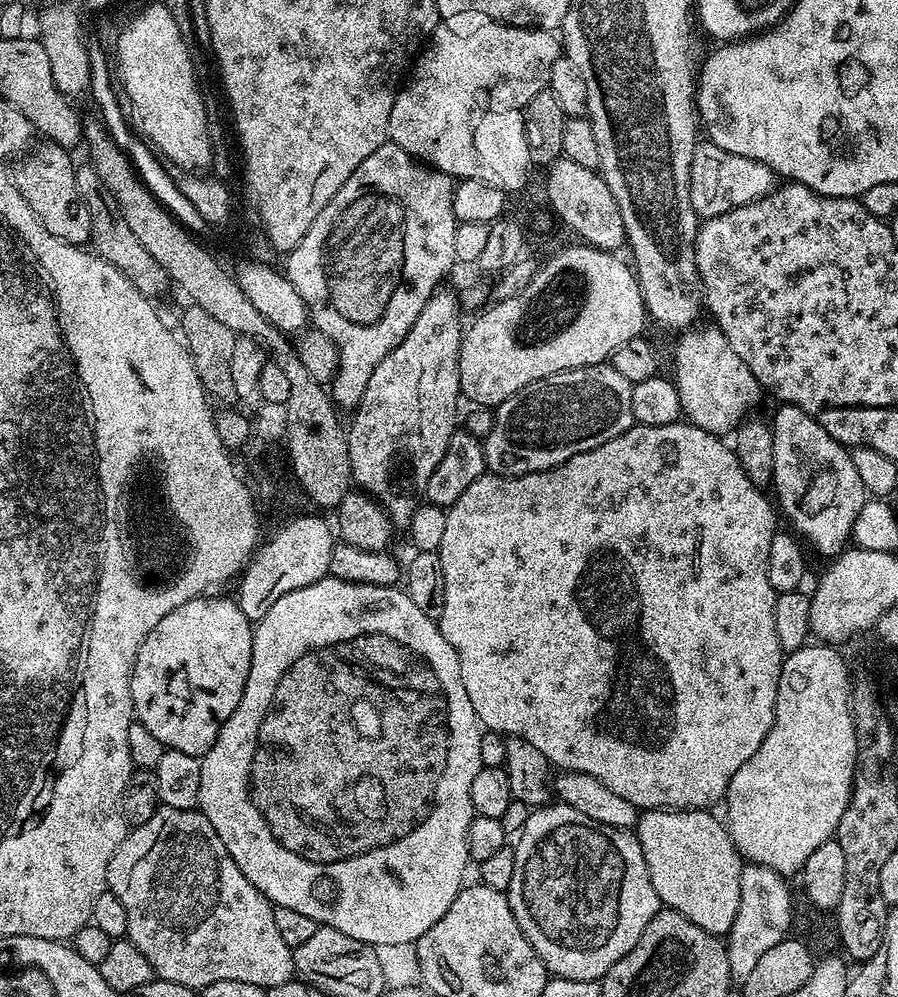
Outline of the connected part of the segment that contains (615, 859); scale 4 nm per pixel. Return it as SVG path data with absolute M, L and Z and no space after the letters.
M553 802L531 809L514 847L514 878L506 893L510 910L553 977L599 981L618 958L630 954L634 942L642 938L642 930L650 926L650 918L660 912L662 905L650 882L642 846L631 831L606 826L586 818L574 806Z

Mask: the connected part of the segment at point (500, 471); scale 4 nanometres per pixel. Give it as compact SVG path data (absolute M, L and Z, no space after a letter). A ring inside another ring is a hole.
M608 362L562 370L522 386L522 390L495 405L494 426L482 440L487 471L498 476L545 472L574 458L574 454L594 450L594 446L618 438L634 423L630 406L632 386Z

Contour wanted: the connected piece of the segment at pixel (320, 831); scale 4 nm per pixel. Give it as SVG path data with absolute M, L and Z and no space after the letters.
M327 575L313 585L304 586L294 590L276 602L267 610L265 616L255 625L252 634L252 661L250 662L250 674L246 678L246 690L242 690L242 702L230 714L230 718L222 726L214 746L201 759L200 769L202 770L202 786L200 787L199 811L204 813L205 818L214 826L218 838L222 838L222 846L230 850L230 858L246 874L246 878L267 900L272 901L275 906L290 906L290 910L298 910L301 914L307 914L309 918L314 918L317 926L342 930L342 934L350 934L350 938L358 938L358 942L366 942L370 945L380 943L412 943L422 938L446 910L450 910L450 902L465 887L464 871L470 867L468 858L468 831L470 822L474 815L472 803L470 802L470 786L474 782L474 774L478 774L481 768L480 762L480 734L482 725L479 718L474 714L474 706L470 706L470 697L466 695L466 686L462 686L462 670L458 666L458 654L454 654L454 646L446 642L446 638L440 632L440 625L432 620L399 587L374 586L373 584L351 584L342 582L338 578Z

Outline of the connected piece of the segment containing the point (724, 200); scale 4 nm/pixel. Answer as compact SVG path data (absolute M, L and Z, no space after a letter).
M711 142L697 143L690 162L690 202L701 221L746 206L750 201L770 194L777 186L777 173L770 166L742 158L742 154L730 154L730 150L722 150L722 146Z

